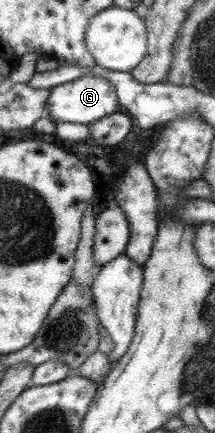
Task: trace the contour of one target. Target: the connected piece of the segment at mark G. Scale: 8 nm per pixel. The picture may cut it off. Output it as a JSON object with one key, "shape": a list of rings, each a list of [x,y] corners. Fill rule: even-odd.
{"shape":[[[87,74],[79,76],[77,80],[59,84],[49,91],[44,108],[48,112],[48,118],[55,122],[73,122],[73,124],[91,124],[104,116],[110,115],[117,110],[117,94],[115,88],[101,76]]]}

